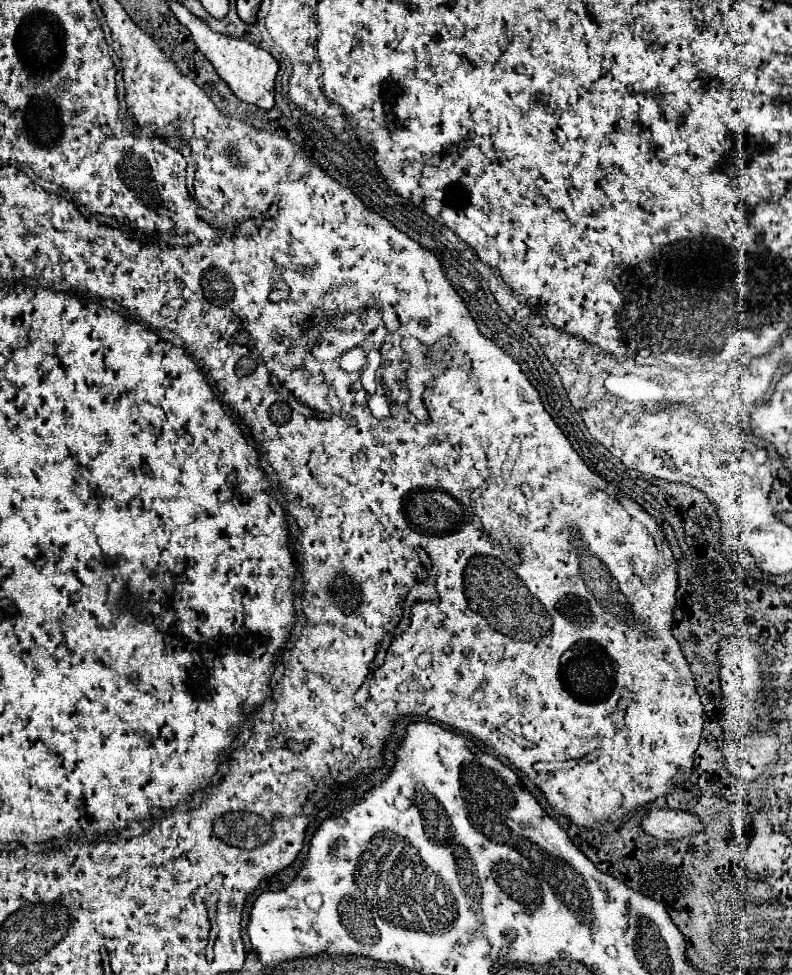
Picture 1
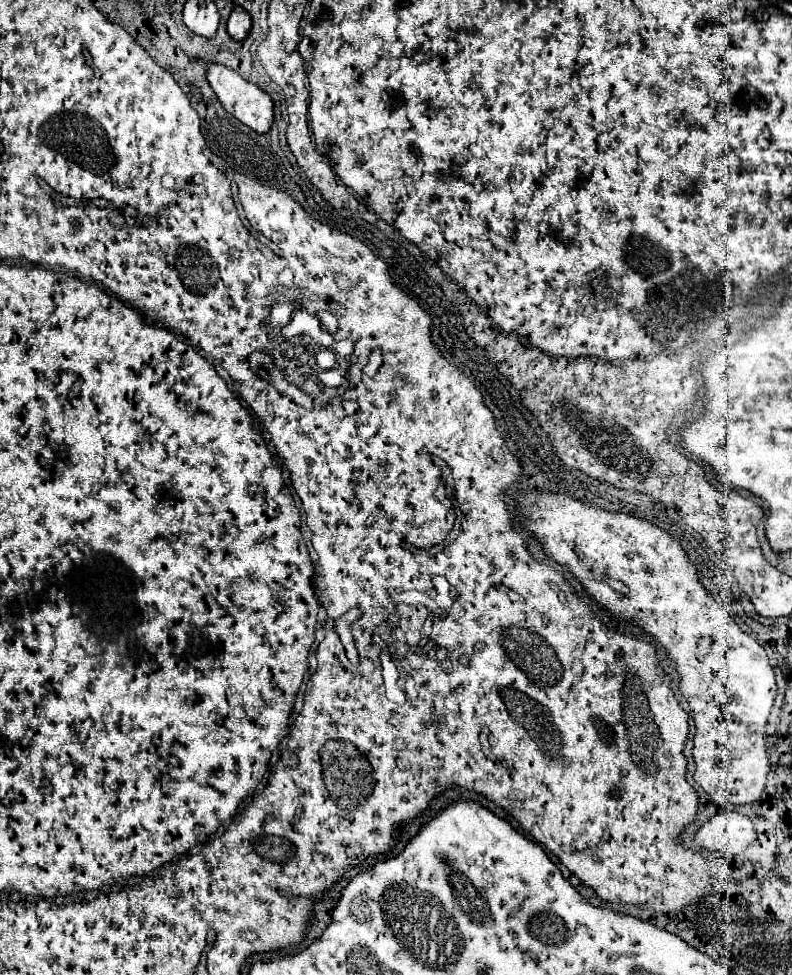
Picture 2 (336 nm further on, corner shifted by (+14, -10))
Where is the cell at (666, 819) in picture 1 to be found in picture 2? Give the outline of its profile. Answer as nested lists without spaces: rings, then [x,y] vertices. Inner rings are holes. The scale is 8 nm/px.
[[[720,811],[708,823],[704,823],[694,841],[706,851],[718,851],[726,857],[734,857],[756,839],[756,829],[746,815],[736,811]]]

